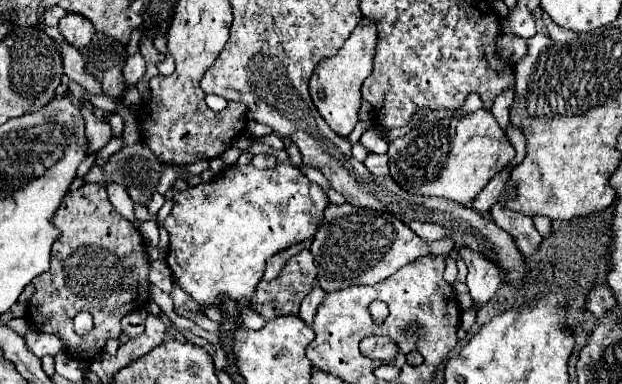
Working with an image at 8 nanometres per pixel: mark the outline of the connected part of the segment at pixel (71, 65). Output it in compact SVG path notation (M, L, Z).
M54 40L54 42L56 42L56 46L60 46L60 56L62 56L62 62L64 62L64 74L66 74L72 82L84 86L88 92L92 92L92 94L102 94L100 82L98 82L96 78L92 78L90 74L86 74L86 70L84 70L84 60L82 60L80 52L78 52L74 46L66 44L66 42L58 42L58 40Z

